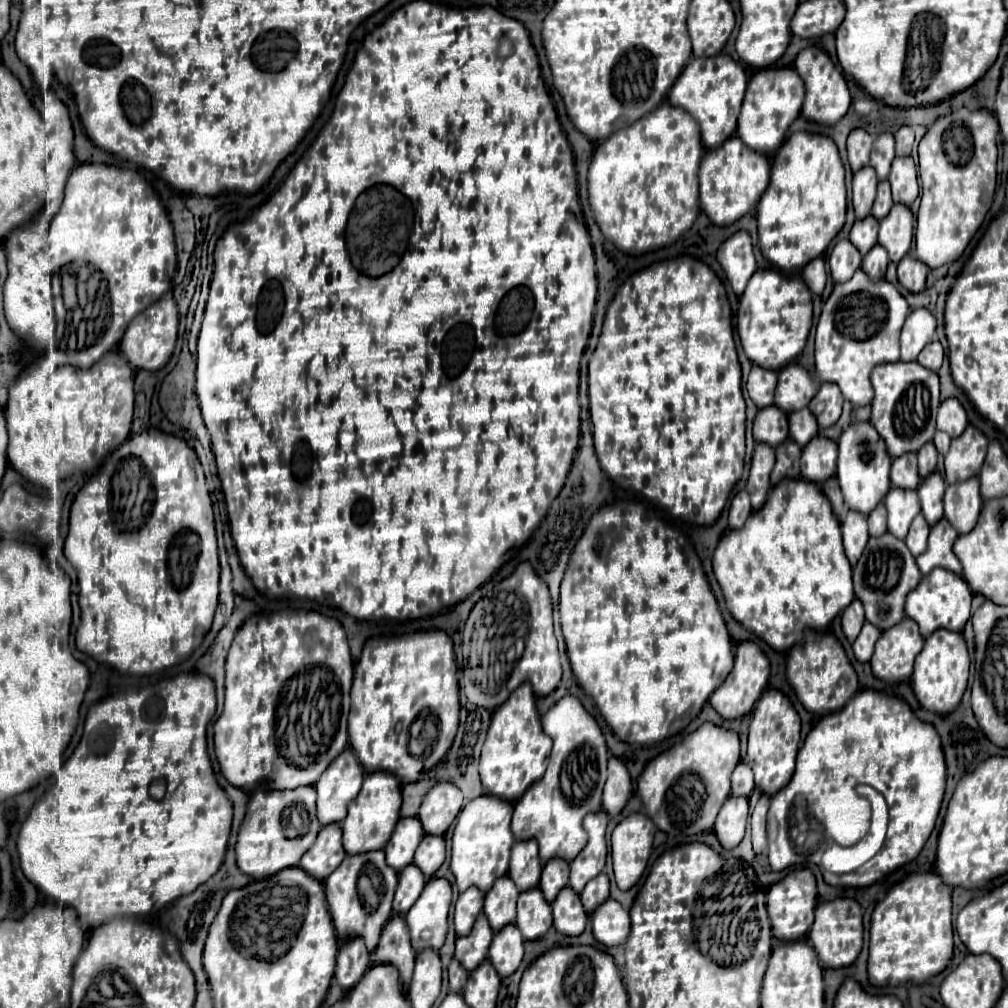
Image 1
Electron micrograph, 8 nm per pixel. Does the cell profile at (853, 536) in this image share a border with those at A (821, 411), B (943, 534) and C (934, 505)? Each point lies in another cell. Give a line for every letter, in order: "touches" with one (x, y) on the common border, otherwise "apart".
A: apart
B: apart
C: apart

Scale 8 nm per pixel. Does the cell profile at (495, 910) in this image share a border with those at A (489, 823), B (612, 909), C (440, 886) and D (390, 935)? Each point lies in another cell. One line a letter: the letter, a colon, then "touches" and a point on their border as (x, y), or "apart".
A: touches (494, 883)
B: apart
C: apart
D: apart

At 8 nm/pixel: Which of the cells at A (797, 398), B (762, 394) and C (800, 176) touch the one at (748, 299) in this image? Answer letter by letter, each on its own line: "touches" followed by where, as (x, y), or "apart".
A: touches (786, 365)
B: touches (765, 368)
C: touches (784, 272)

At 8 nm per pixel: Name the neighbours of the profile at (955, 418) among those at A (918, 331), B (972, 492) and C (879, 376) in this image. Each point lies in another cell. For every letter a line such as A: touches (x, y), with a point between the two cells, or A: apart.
A: apart
B: apart
C: touches (935, 416)

